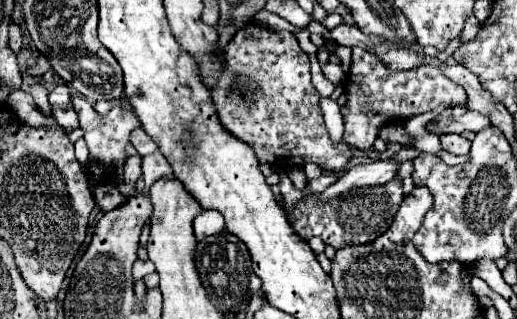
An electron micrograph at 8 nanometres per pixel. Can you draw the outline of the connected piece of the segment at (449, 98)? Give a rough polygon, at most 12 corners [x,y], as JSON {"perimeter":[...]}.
{"perimeter":[[353,48],[343,140],[369,150],[379,128],[467,104],[439,68],[385,70]]}

